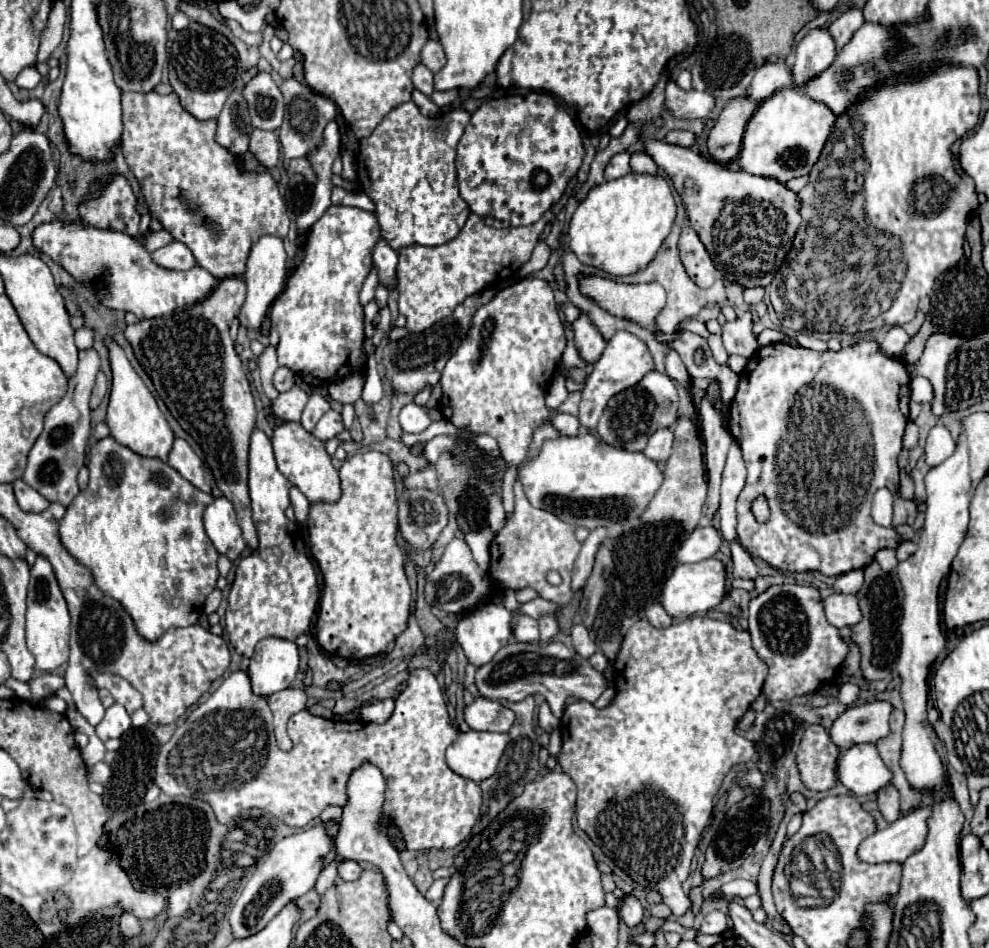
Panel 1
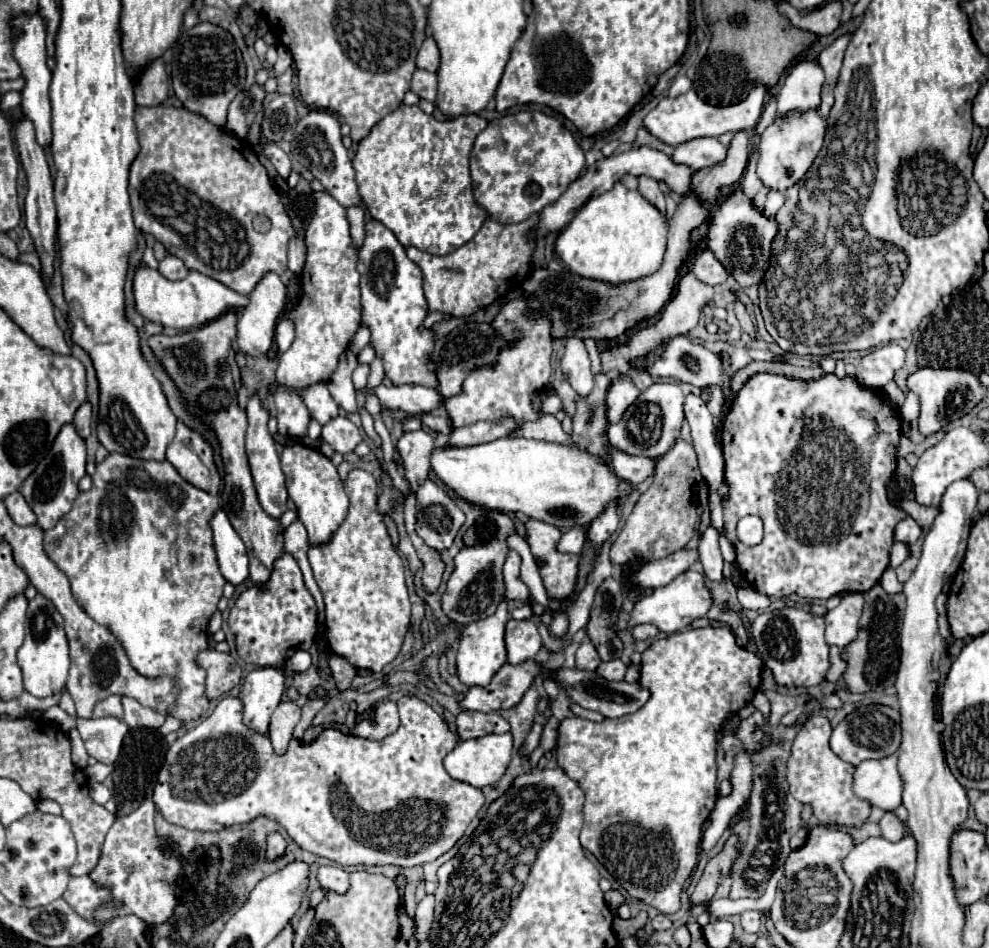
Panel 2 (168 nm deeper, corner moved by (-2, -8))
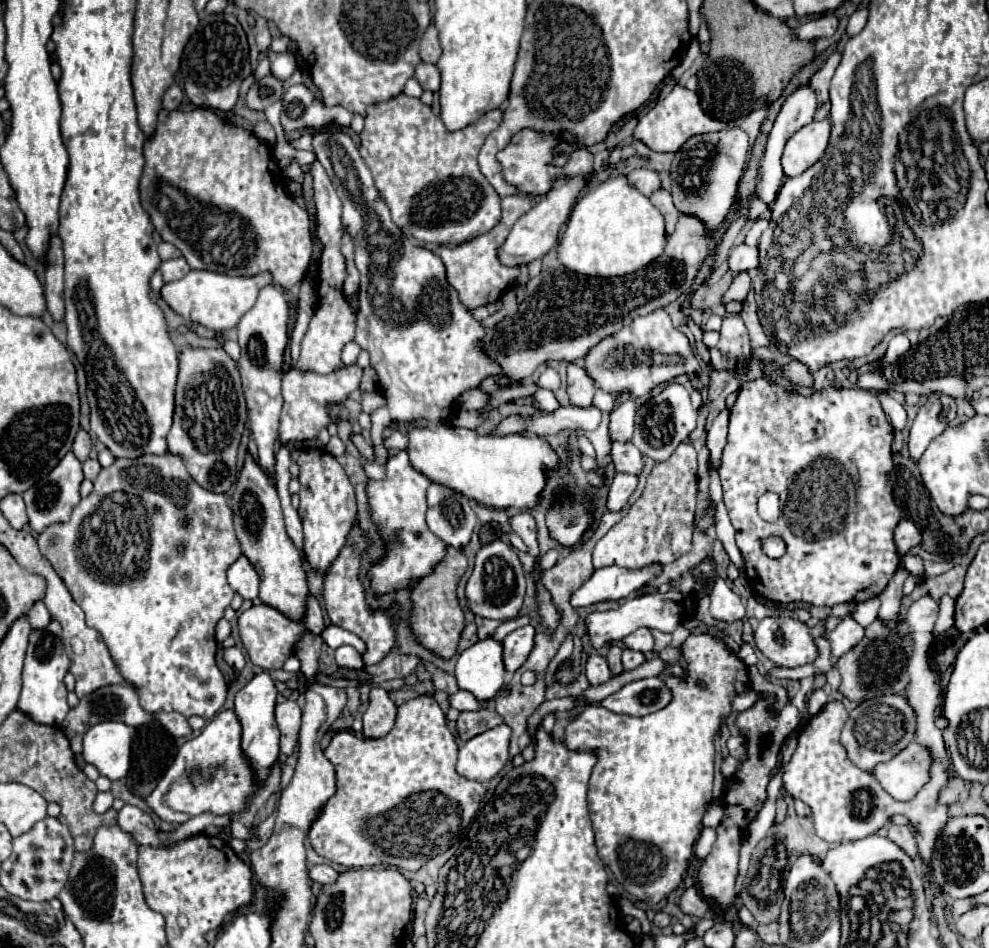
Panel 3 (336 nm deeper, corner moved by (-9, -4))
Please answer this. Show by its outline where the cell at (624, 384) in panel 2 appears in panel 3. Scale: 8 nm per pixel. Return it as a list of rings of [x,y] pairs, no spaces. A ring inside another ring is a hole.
[[[628,399],[618,403],[618,407],[608,415],[608,437],[610,441],[630,441],[634,433],[634,413],[636,401]]]

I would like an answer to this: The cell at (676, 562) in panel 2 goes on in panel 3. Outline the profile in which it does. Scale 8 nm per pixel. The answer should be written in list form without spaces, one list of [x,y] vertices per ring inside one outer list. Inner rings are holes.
[[[658,563],[644,567],[640,571],[632,571],[624,567],[598,569],[586,583],[582,583],[576,591],[570,593],[570,605],[574,609],[582,609],[602,601],[620,601],[632,595],[634,591],[638,591],[654,575],[658,575],[660,569],[662,567]]]

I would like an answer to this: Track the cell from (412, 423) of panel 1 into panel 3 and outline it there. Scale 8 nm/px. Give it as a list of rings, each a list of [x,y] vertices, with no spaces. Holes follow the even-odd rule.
[[[402,449],[396,457],[390,457],[392,465],[386,469],[386,477],[380,481],[368,479],[366,495],[368,495],[368,515],[370,521],[378,527],[380,537],[384,539],[386,553],[380,561],[376,561],[370,571],[370,587],[376,595],[394,593],[402,589],[412,589],[414,581],[424,579],[434,573],[436,565],[446,557],[446,543],[440,537],[434,537],[426,525],[426,489],[430,487],[430,479],[418,473],[410,461],[408,453]]]

